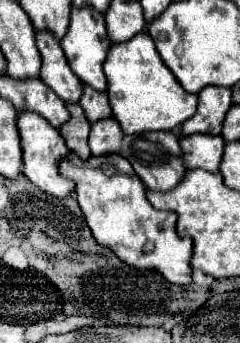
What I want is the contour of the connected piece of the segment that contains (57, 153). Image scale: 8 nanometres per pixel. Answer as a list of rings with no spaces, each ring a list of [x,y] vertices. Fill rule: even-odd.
[[[24,111],[18,115],[18,131],[20,131],[20,139],[22,139],[22,173],[44,193],[54,195],[58,199],[68,197],[74,191],[74,183],[70,179],[64,179],[58,173],[58,163],[70,153],[62,135],[58,133],[58,129],[54,129],[44,117]]]

